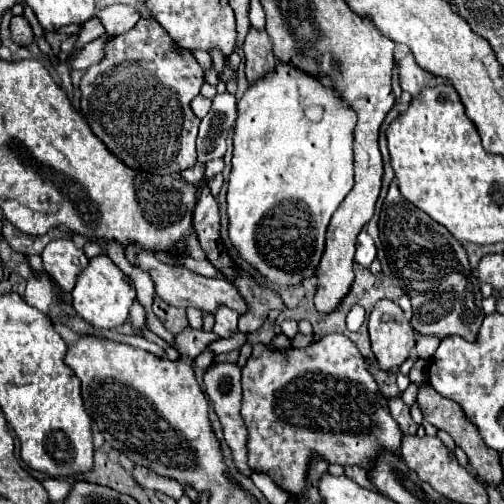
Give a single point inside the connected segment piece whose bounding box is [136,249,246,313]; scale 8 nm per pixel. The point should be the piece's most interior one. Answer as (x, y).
(178, 286)

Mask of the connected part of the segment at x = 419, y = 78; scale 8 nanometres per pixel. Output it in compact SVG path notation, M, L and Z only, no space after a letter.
M408 53L404 59L400 59L398 69L400 69L400 87L402 87L402 91L408 91L414 97L424 87L436 87L440 83L446 83L442 77L436 77L436 75L424 71L424 69L420 69L420 65L414 61L412 53Z

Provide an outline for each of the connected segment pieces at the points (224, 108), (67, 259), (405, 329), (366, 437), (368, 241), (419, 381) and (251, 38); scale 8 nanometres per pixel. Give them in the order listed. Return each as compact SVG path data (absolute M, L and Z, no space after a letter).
M230 93L216 95L212 99L212 109L200 121L200 131L196 139L198 161L206 164L217 158L224 157L226 153L226 135L228 129L236 121L236 99Z
M68 239L50 241L42 251L44 271L64 289L72 291L78 273L86 267L86 255Z
M388 299L374 305L368 317L368 331L372 341L372 351L378 359L380 369L398 369L416 345L414 329L404 317L402 309Z
M340 333L334 335L326 335L318 341L314 341L312 345L308 345L306 349L286 349L286 351L278 351L278 349L268 349L266 345L258 343L252 347L252 355L248 357L244 369L242 369L242 389L244 389L244 397L242 397L242 419L246 421L246 429L248 429L248 465L252 471L256 473L266 473L274 479L274 483L284 489L290 495L302 495L304 487L306 487L306 471L308 471L308 463L312 453L318 453L320 457L324 457L328 463L340 463L340 465L360 465L360 467L370 467L372 457L376 455L378 447L390 449L390 451L398 451L400 449L400 439L402 439L402 431L398 429L396 421L390 417L388 413L388 401L386 397L382 397L378 391L378 385L374 381L374 377L370 375L370 371L366 369L364 357L360 355L360 351L356 349L356 345Z
M362 231L358 235L358 245L356 245L356 263L360 263L362 267L370 267L374 259L376 259L376 245L372 237L366 231Z
M418 359L411 368L408 376L412 383L416 384L418 387L428 383L428 376L426 375L427 367L424 367L427 364L427 360Z
M250 27L250 33L244 41L244 55L246 55L246 77L250 83L260 81L266 73L276 67L276 57L272 53L272 43L266 31L256 31Z

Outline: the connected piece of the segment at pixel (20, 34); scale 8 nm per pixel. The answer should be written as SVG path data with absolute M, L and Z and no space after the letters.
M20 15L20 17L12 17L10 21L10 33L12 33L12 41L16 45L28 45L34 39L32 27L30 23Z

